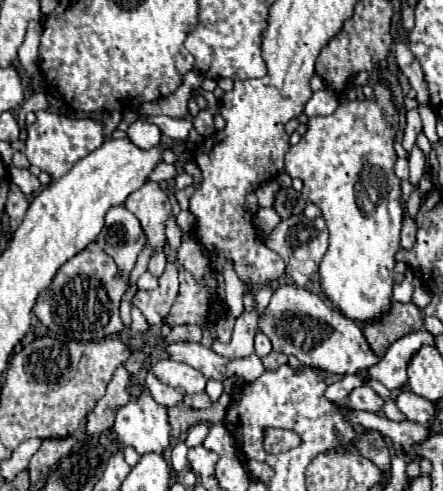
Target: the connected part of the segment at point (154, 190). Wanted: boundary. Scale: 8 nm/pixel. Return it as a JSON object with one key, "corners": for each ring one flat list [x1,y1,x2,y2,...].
{"corners":[[146,182,142,188,132,192,124,204,142,224,142,230,146,234,146,246,154,250,148,262,148,272,152,276,160,276,166,266,164,256,164,222,170,212,170,200,162,192,162,188,156,182]]}

